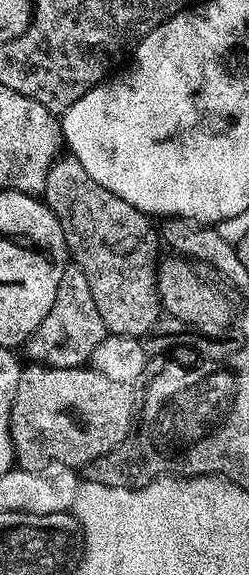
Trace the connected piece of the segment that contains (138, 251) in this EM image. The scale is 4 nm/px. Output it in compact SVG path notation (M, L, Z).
M62 154L62 159L54 158L45 173L43 201L55 213L65 234L65 246L68 254L75 258L76 266L83 269L91 287L91 297L95 297L95 305L99 309L99 317L105 323L106 332L114 335L131 335L141 337L148 333L159 322L159 300L155 282L155 260L159 235L152 227L150 216L144 215L139 209L127 205L115 193L103 189L79 165L79 161L72 155Z

